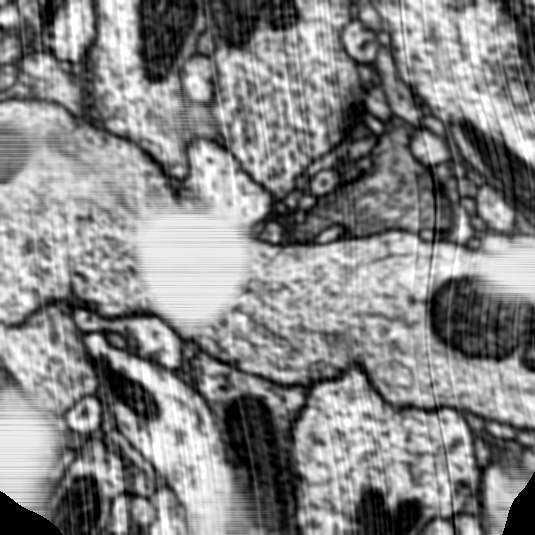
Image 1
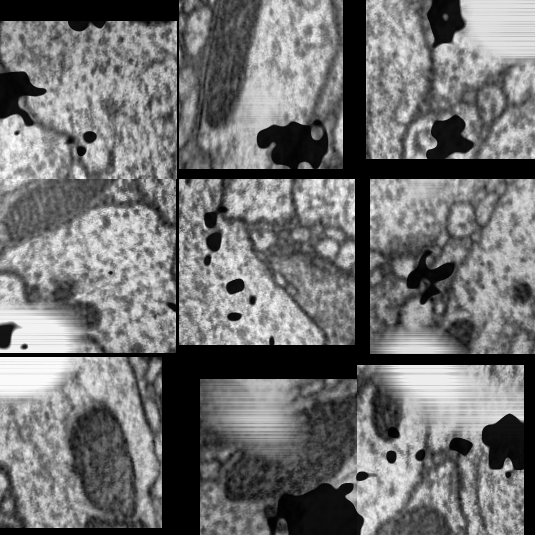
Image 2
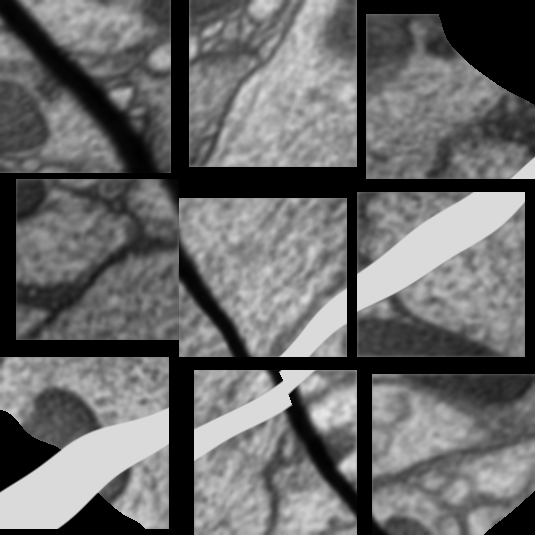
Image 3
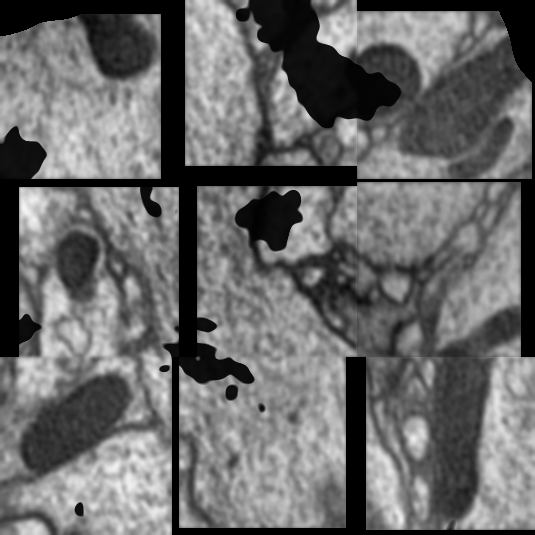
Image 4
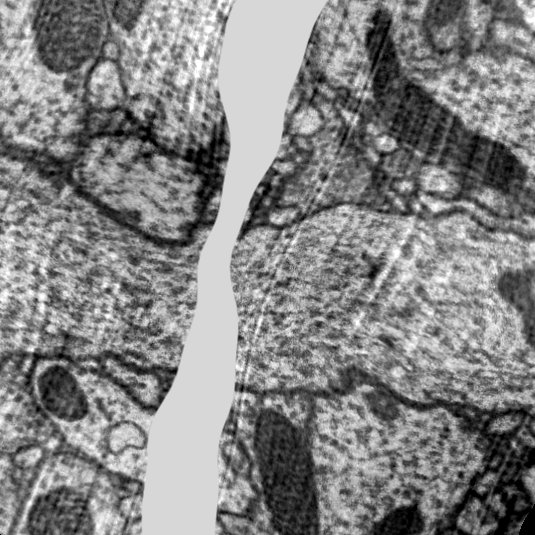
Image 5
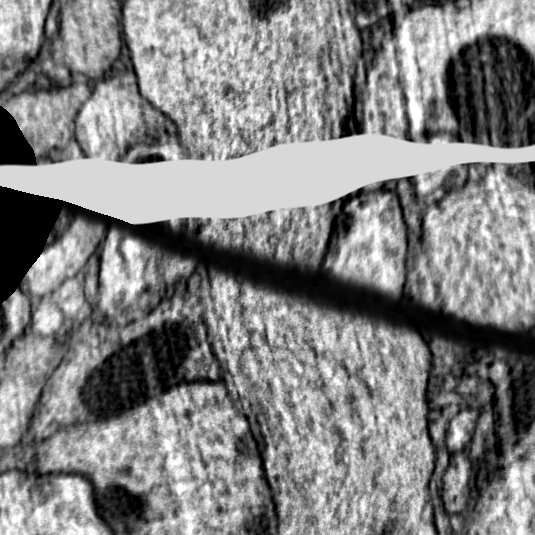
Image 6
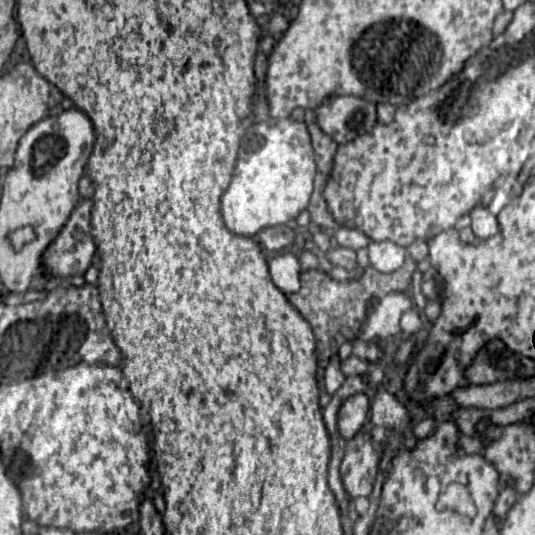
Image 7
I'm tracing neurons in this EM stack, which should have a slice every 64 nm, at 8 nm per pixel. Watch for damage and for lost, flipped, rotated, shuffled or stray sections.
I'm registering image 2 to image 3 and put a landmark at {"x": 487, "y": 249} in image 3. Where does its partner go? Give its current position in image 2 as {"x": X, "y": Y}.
{"x": 119, "y": 287}

